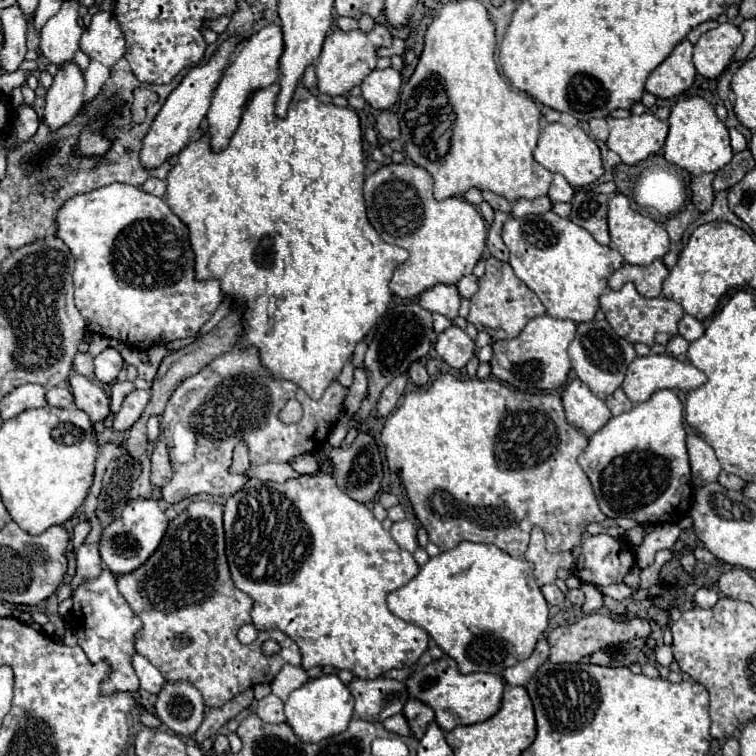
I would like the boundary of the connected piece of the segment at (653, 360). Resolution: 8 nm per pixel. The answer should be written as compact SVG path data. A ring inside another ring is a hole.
M650 354L650 356L634 358L634 362L628 366L626 378L622 382L622 390L628 396L628 400L632 400L634 404L640 404L640 402L648 400L648 396L652 396L652 392L656 392L656 390L662 390L662 388L694 390L694 388L702 386L704 382L706 382L706 374L702 370L698 370L696 366L692 366L690 362L682 362L682 360L676 360L666 354Z

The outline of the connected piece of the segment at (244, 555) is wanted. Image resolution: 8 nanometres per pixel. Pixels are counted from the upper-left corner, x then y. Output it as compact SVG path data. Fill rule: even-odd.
M316 452L316 460L318 460L318 470L312 474L302 474L298 478L290 478L284 484L262 482L258 478L250 478L236 494L232 494L226 500L226 504L224 504L224 532L226 532L226 558L228 558L232 580L234 580L238 590L246 592L254 600L252 620L254 620L254 626L258 630L264 630L264 628L282 630L288 638L292 638L298 644L298 648L302 652L302 668L304 670L308 670L312 666L334 666L334 668L350 670L358 678L372 680L372 678L382 676L382 672L386 672L386 670L408 668L426 652L430 638L420 626L410 626L402 618L394 616L386 606L386 594L394 592L396 588L400 588L408 580L412 580L412 576L416 576L416 572L418 572L418 564L414 562L410 552L404 552L402 548L398 548L398 544L392 540L392 536L382 528L382 524L374 518L374 514L364 504L352 500L344 490L338 488L336 476L334 476L336 470L332 466L330 456L326 452ZM386 552L398 552L400 560L398 562L386 562L382 558Z

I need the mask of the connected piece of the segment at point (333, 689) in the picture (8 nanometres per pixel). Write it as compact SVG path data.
M336 674L318 676L298 690L294 690L286 702L286 722L294 734L304 742L320 742L324 738L336 736L348 728L354 714L354 700L350 690L340 682Z

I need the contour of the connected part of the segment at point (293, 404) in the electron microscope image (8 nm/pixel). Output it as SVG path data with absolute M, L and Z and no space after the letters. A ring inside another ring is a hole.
M290 400L282 412L280 412L280 420L284 420L286 424L292 424L292 422L298 422L302 418L302 406L298 400Z

